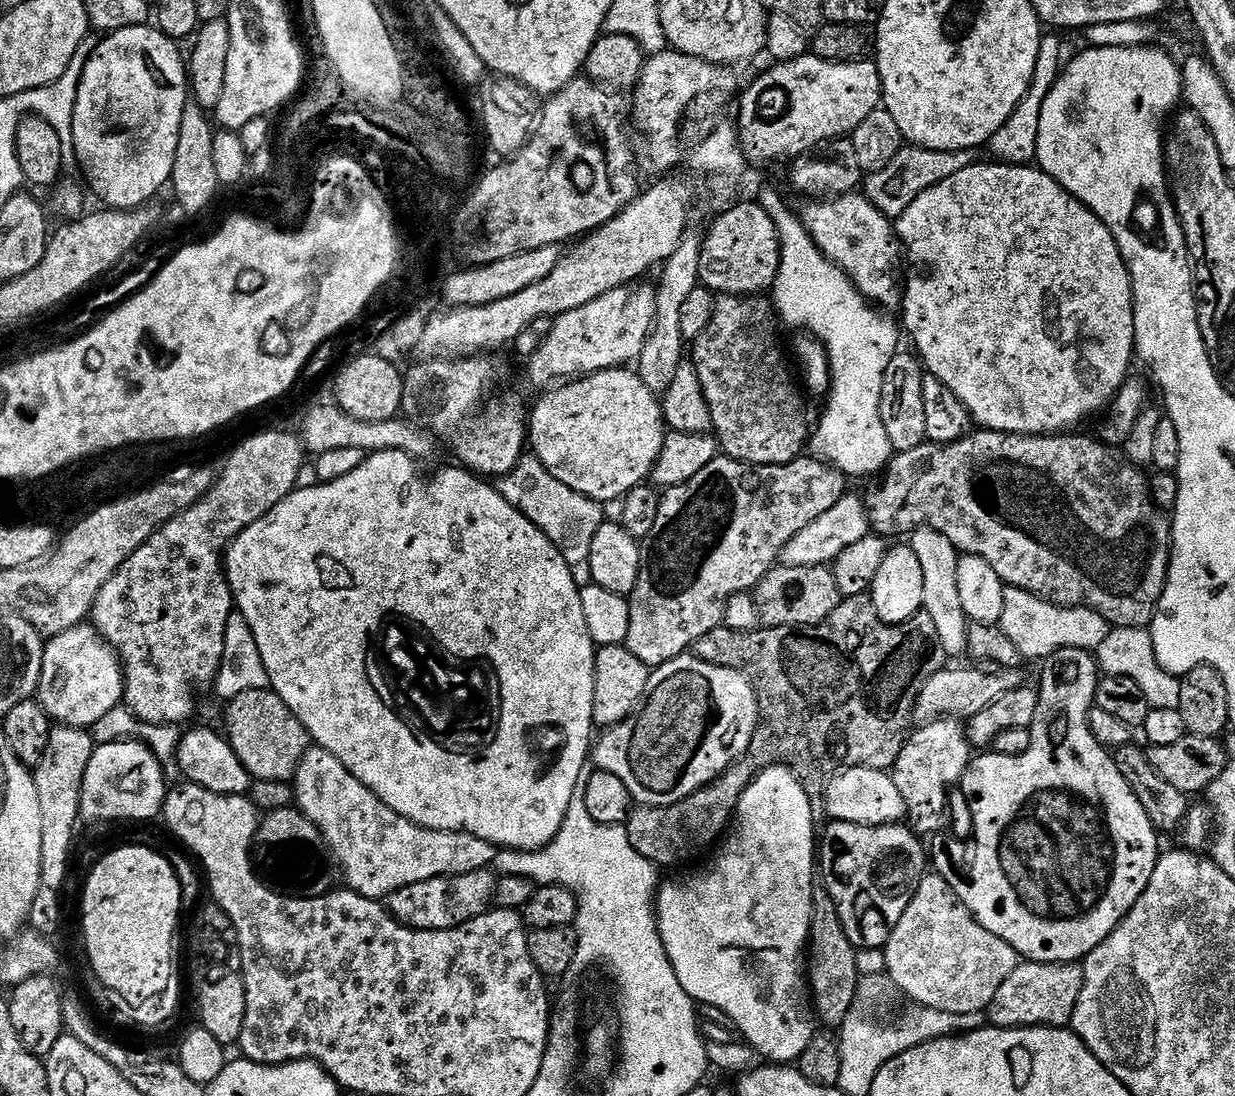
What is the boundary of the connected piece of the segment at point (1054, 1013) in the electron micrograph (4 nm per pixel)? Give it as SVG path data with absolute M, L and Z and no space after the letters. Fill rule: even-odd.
M1020 962L1017 963L1014 974L1010 974L1006 982L1002 982L998 994L994 994L986 1016L998 1028L1068 1028L1083 985L1084 969L1079 963Z

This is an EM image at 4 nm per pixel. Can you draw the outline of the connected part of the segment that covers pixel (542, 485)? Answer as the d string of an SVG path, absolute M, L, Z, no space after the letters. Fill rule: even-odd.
M531 462L523 465L524 472L530 479L536 480L536 500L532 497L532 492L524 488L520 492L518 507L520 513L531 518L542 531L552 540L552 545L566 558L566 562L571 566L576 583L584 586L591 581L590 574L590 542L594 542L594 534L606 523L606 516L602 509L601 501L592 500L589 496L578 494L570 490L562 482L549 478L542 474L539 463Z

